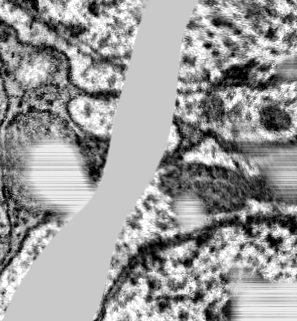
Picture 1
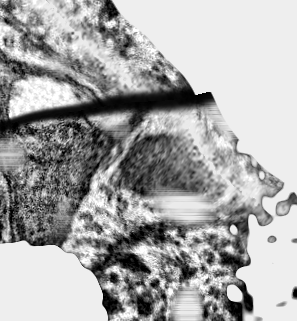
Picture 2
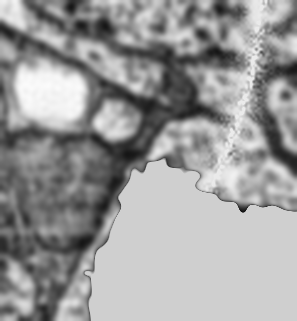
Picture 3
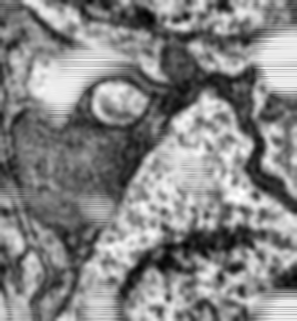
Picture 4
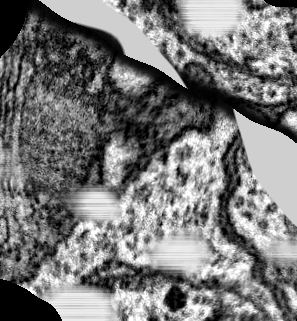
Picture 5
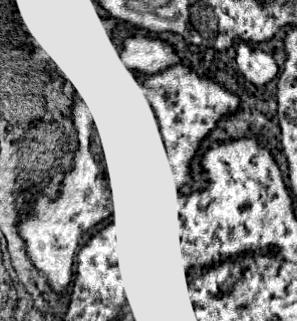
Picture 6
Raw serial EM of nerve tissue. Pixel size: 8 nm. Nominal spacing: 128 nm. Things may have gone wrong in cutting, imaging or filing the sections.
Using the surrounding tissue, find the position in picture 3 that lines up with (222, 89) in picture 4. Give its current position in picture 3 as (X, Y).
(219, 101)

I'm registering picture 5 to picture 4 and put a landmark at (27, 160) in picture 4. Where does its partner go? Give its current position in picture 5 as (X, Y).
(28, 119)

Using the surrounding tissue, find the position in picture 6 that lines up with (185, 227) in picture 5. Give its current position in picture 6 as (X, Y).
(254, 190)

